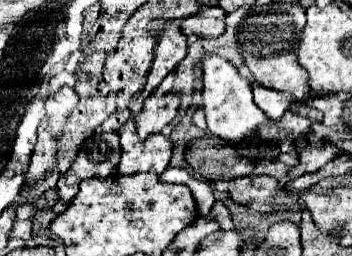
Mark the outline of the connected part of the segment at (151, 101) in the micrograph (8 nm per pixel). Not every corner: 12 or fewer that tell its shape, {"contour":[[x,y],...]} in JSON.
{"contour":[[149,95],[133,115],[139,137],[159,133],[179,111],[181,95]]}

